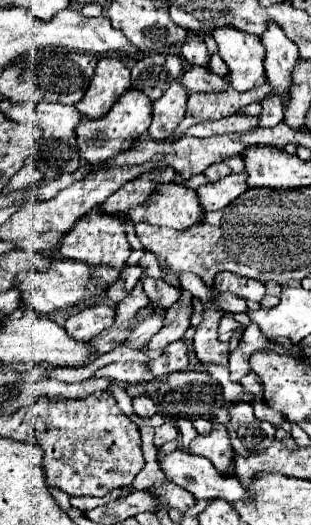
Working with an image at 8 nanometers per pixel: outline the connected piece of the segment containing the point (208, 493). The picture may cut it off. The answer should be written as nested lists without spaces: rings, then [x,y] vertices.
[[[175,450],[161,460],[161,470],[165,476],[189,490],[197,500],[225,498],[229,502],[249,500],[249,492],[239,484],[235,476],[225,476],[217,472],[209,458],[193,456],[183,450]]]

